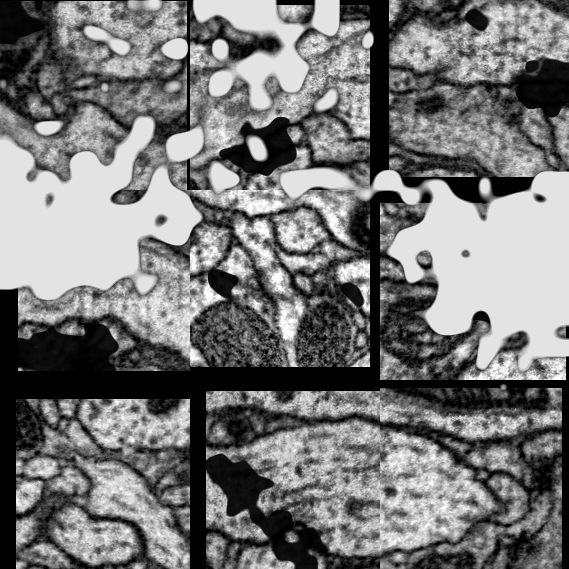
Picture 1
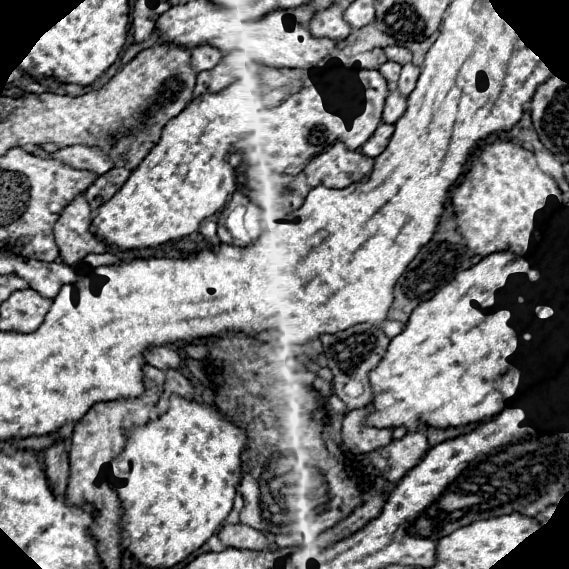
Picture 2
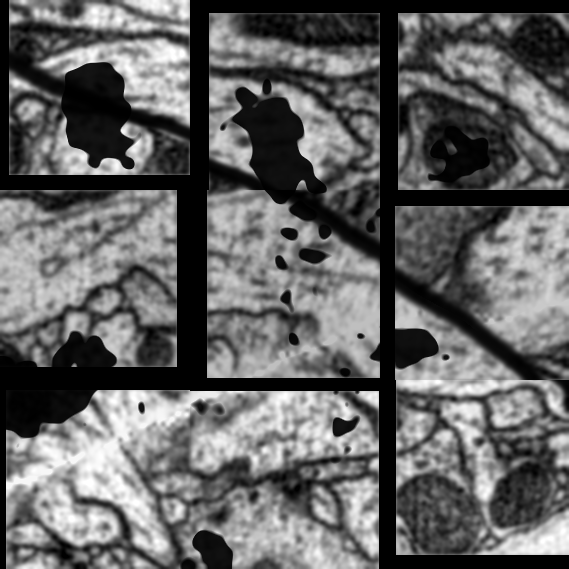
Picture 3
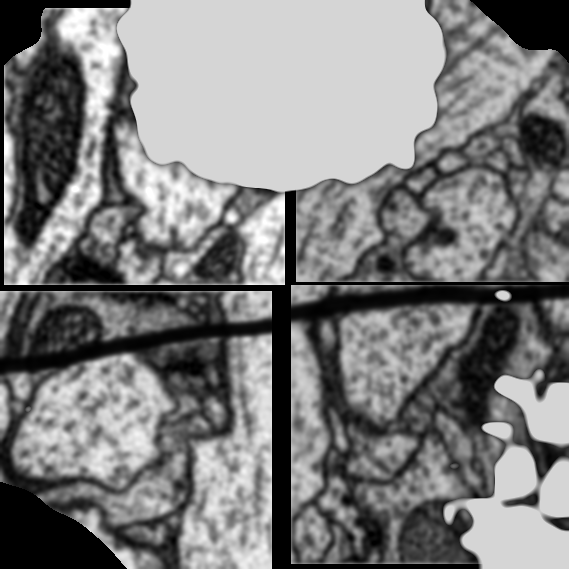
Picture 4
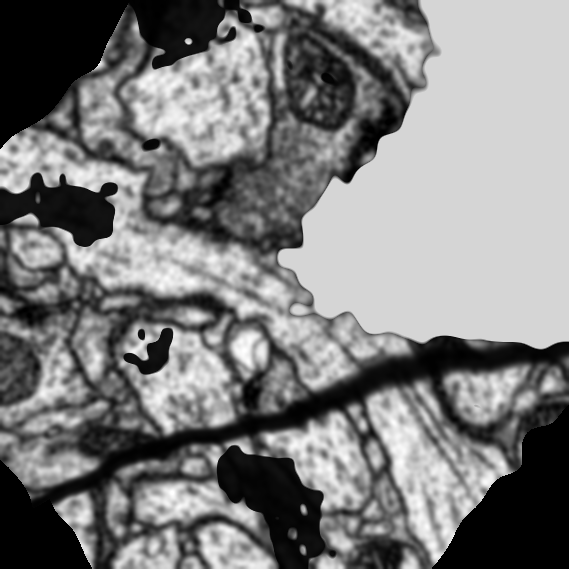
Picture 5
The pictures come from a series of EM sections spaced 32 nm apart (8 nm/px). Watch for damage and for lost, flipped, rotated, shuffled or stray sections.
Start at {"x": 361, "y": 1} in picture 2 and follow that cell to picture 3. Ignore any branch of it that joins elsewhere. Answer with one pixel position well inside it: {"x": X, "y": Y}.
{"x": 49, "y": 446}

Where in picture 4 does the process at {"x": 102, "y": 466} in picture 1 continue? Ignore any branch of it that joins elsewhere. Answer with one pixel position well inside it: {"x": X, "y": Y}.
{"x": 550, "y": 260}

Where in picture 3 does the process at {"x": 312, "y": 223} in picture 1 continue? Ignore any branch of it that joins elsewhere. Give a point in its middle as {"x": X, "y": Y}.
{"x": 509, "y": 410}

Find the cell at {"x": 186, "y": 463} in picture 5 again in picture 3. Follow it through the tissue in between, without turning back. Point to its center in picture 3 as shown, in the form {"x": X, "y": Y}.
{"x": 172, "y": 510}

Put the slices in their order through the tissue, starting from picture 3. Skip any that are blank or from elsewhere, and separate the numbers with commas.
3, 1, 2, 4, 5

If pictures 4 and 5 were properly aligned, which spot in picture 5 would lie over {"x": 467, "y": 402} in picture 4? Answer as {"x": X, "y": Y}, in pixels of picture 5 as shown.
{"x": 112, "y": 435}

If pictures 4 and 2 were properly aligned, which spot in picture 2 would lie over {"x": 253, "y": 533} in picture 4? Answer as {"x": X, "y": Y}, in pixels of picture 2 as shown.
{"x": 44, "y": 348}

